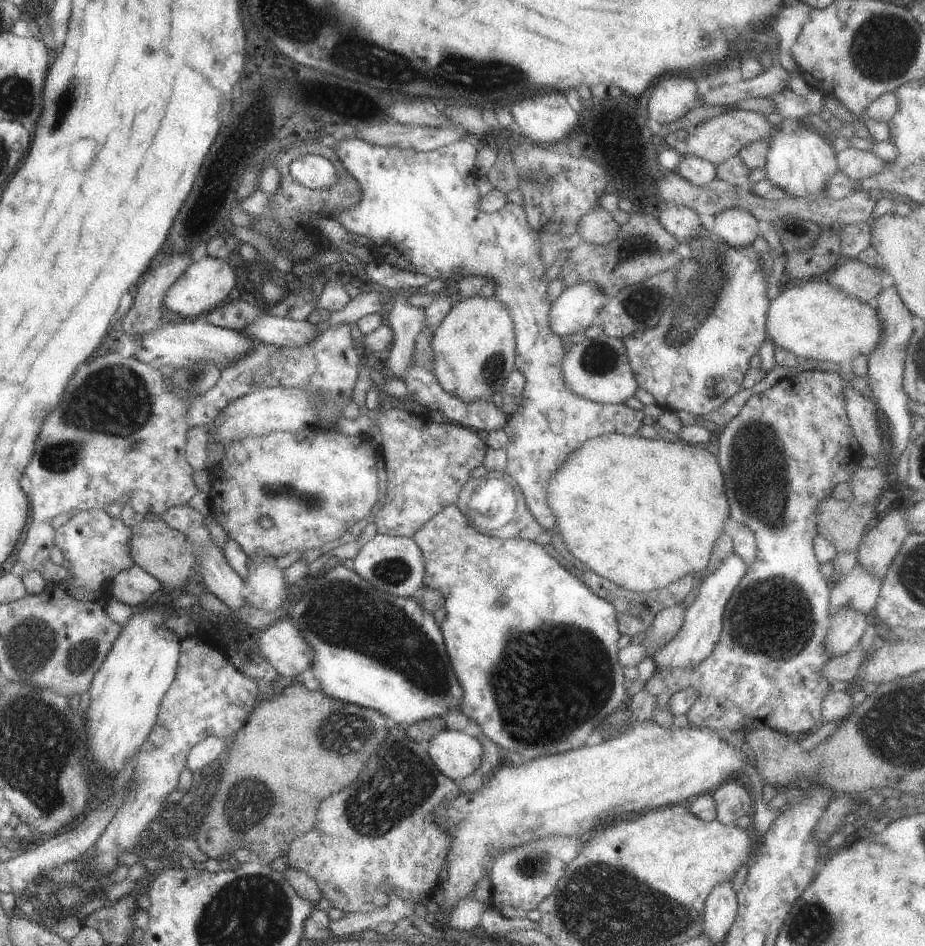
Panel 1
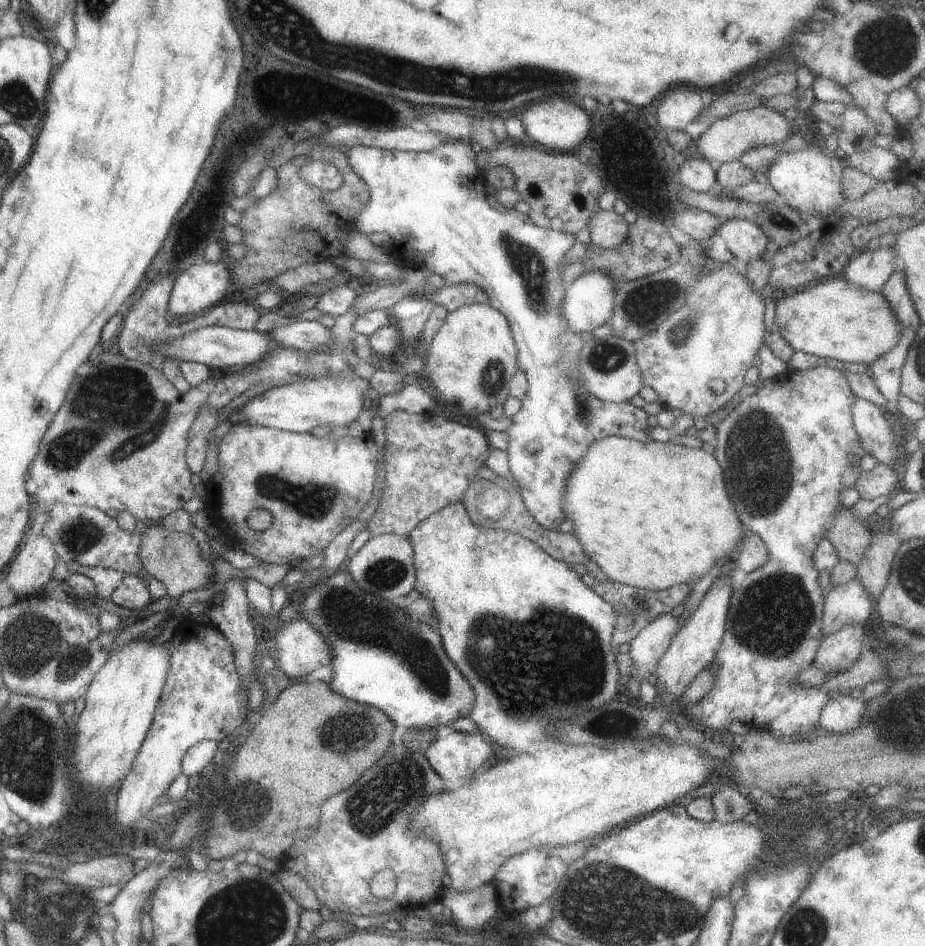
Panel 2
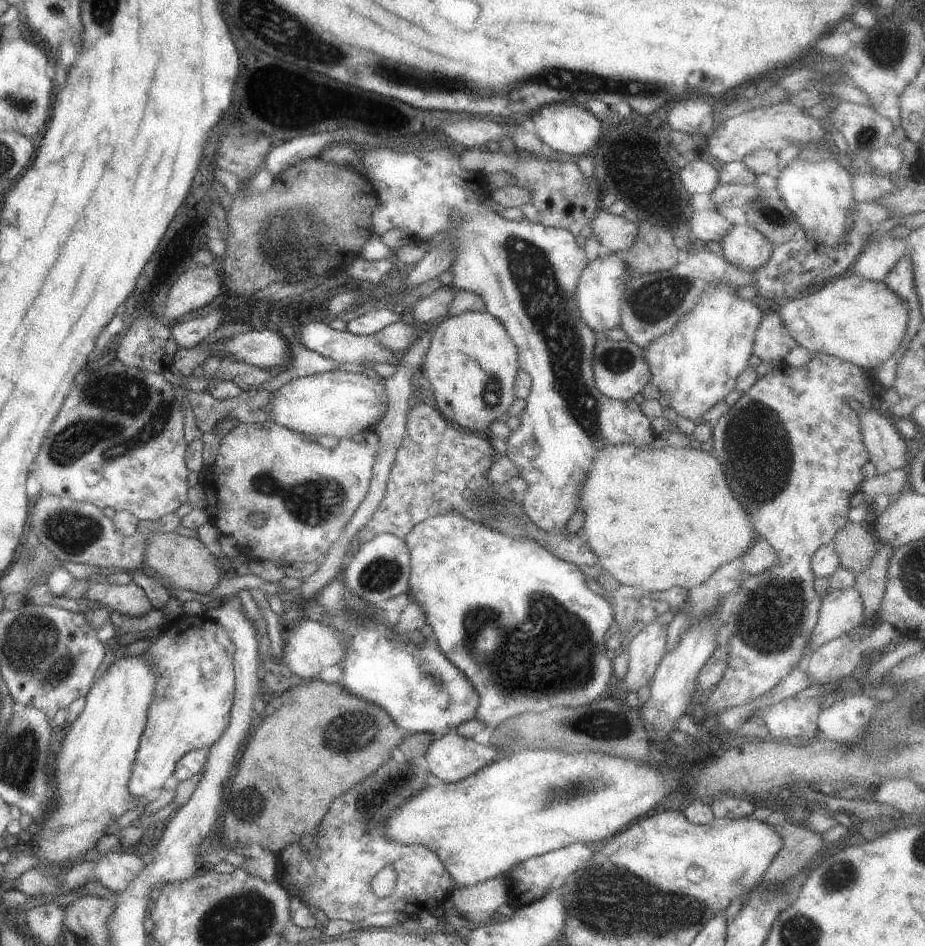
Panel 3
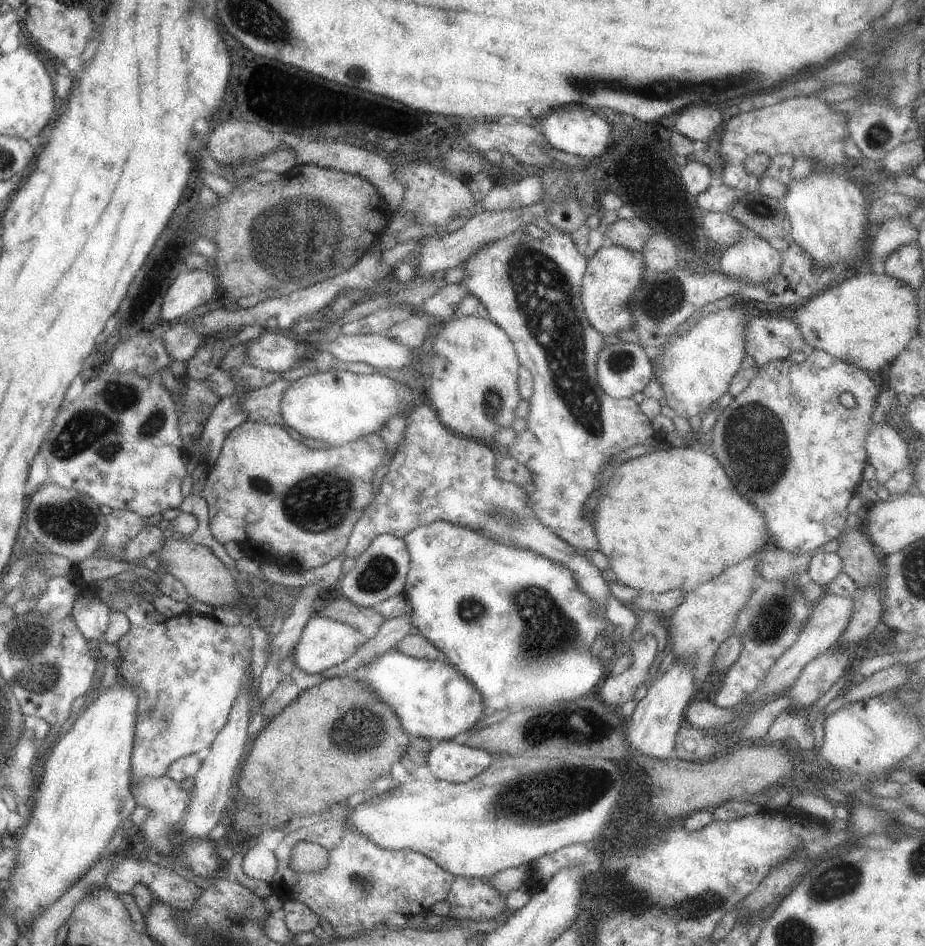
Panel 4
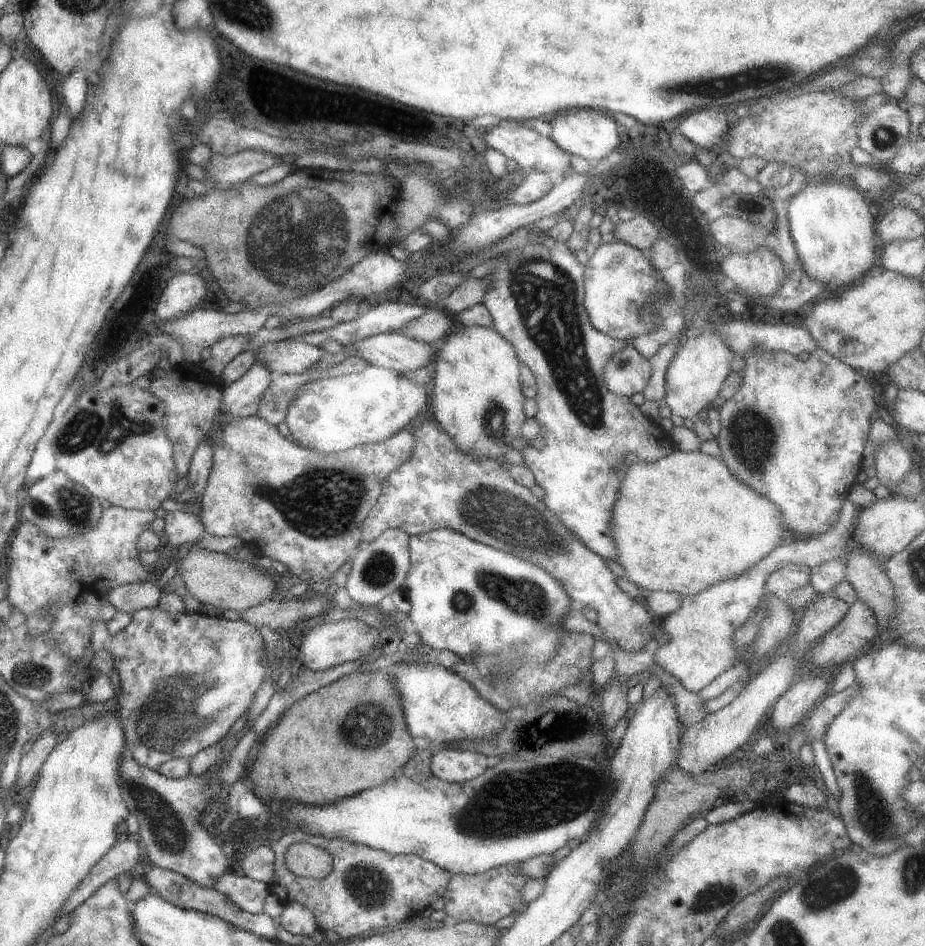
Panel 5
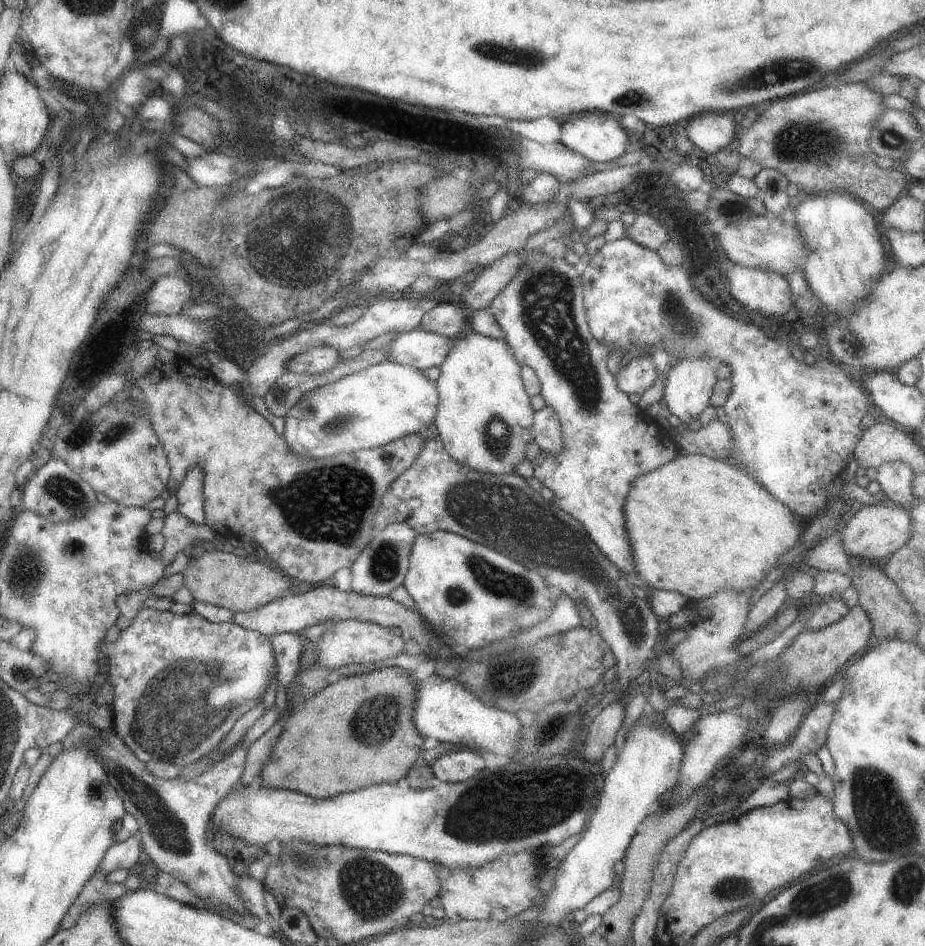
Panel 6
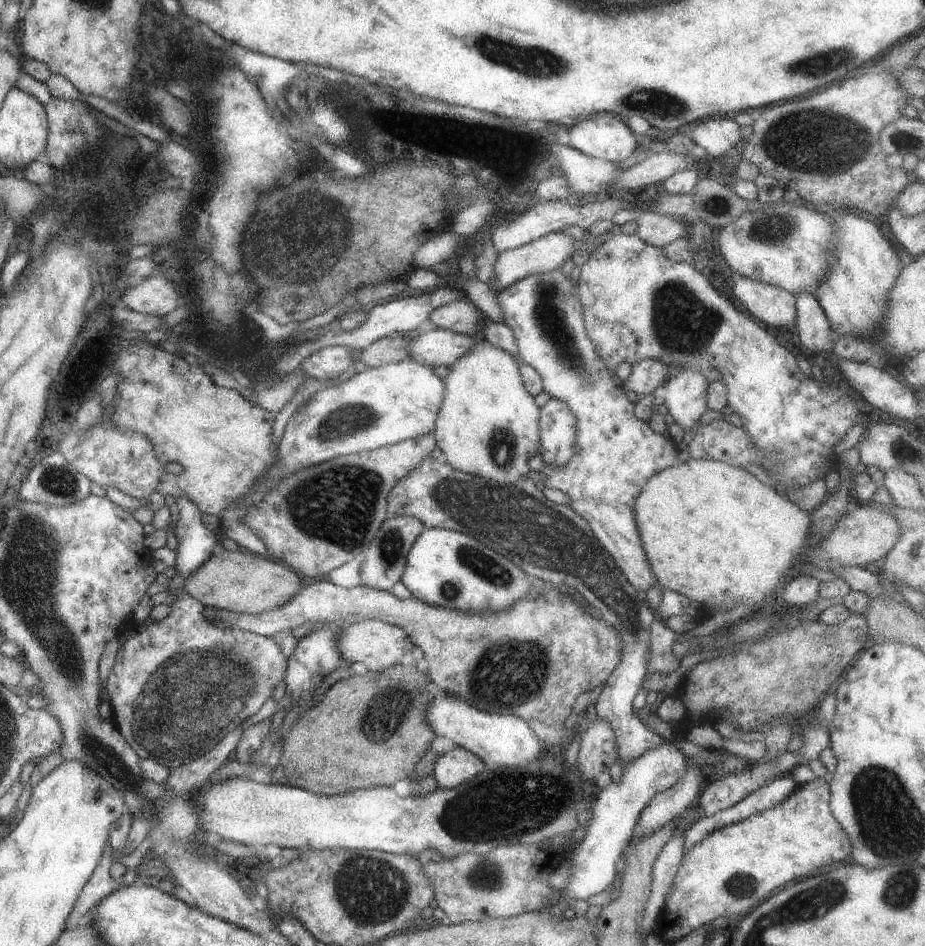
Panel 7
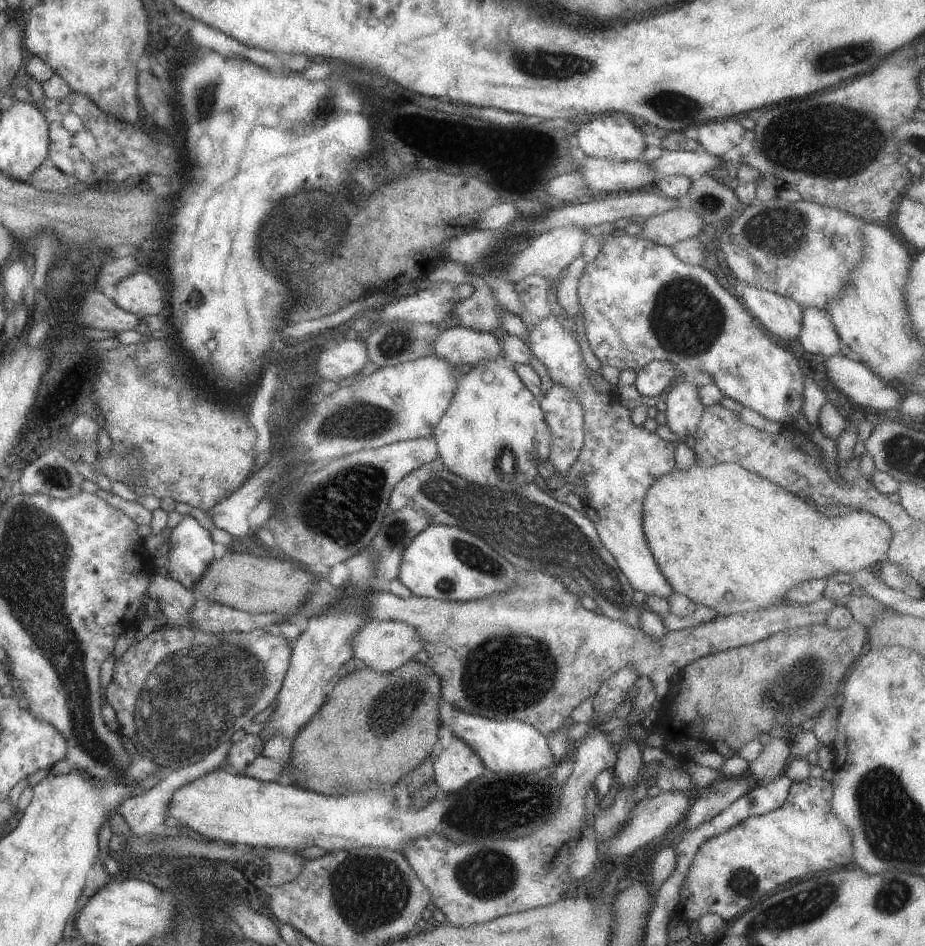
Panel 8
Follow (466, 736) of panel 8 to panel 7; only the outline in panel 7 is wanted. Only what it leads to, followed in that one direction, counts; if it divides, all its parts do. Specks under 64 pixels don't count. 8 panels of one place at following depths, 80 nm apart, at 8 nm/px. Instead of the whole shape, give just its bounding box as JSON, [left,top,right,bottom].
[423,687,547,769]

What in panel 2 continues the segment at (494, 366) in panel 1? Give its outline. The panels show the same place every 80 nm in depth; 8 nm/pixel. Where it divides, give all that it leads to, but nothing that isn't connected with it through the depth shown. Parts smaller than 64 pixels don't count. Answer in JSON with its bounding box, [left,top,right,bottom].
[419,303,517,417]

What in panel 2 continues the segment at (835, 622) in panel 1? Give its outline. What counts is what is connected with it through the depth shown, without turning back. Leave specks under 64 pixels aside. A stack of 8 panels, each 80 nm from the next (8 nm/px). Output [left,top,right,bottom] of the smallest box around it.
[810,625,862,675]

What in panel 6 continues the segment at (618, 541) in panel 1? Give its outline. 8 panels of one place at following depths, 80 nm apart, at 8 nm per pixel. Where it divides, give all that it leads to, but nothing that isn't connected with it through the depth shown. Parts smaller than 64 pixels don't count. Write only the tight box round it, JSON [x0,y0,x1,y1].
[623,453,804,602]

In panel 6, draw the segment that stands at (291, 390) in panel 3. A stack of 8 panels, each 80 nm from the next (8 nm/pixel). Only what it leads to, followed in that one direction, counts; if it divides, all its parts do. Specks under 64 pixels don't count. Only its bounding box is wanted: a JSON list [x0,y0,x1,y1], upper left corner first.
[283,361,438,458]

